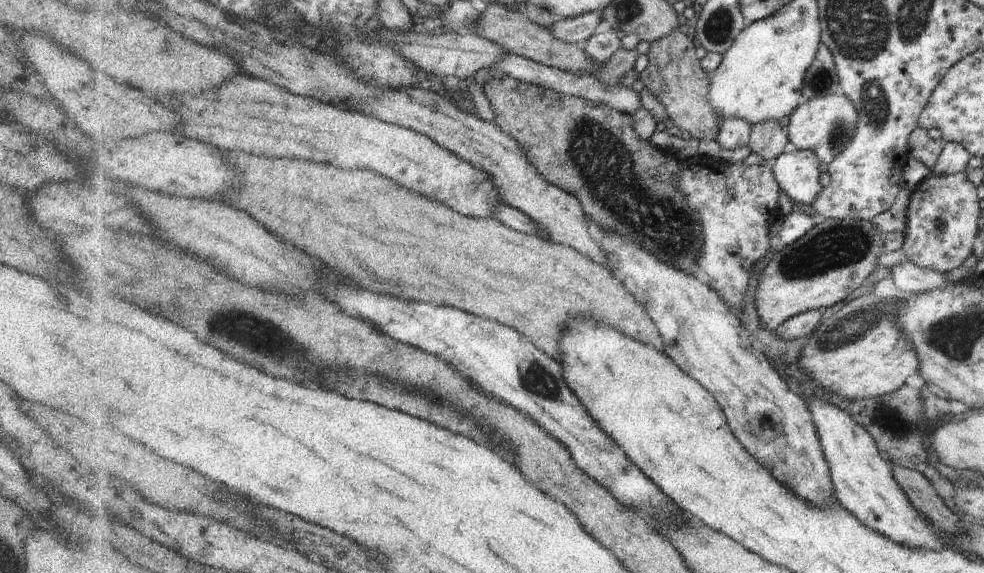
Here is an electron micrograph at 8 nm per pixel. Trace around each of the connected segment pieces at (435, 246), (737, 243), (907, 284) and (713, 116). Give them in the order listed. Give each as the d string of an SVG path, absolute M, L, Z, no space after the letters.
M226 152L229 154L227 160L231 162L231 166L237 168L237 174L243 182L241 190L237 194L233 194L230 198L231 206L235 208L243 208L247 210L253 218L261 220L271 232L279 232L279 236L283 236L287 242L295 242L297 246L305 248L307 252L311 252L313 256L321 258L323 263L338 272L339 275L347 274L349 278L357 280L361 287L369 290L383 293L384 295L393 295L400 299L407 299L411 302L423 302L439 305L440 307L454 307L455 309L464 310L466 313L479 315L490 318L491 320L500 322L501 324L513 327L521 334L524 334L536 347L539 347L544 353L550 355L556 361L560 362L562 357L561 347L558 342L561 341L562 334L568 329L568 322L573 321L575 317L593 317L597 320L605 320L605 323L613 328L617 328L638 340L643 344L648 344L657 348L657 350L665 353L666 344L663 342L662 334L659 332L658 326L653 322L649 313L644 309L642 303L638 301L624 286L622 282L607 268L598 262L595 262L587 255L581 254L573 247L554 243L543 236L532 235L526 232L513 230L513 228L505 226L495 217L477 218L470 217L453 210L450 206L442 202L427 198L426 196L417 194L405 186L401 186L393 182L390 178L385 178L374 170L365 169L342 169L334 164L321 164L321 162L305 162L305 160L289 160L289 158L263 158L263 156L251 156L251 154L241 154L241 152Z
M696 154L684 161L684 168L678 178L678 187L686 194L687 202L693 210L702 214L704 228L704 245L698 260L699 274L712 289L715 289L722 298L731 303L731 309L736 312L743 306L743 300L749 290L751 282L751 270L757 262L761 262L771 249L769 232L772 232L774 221L781 215L777 209L777 200L782 188L775 178L773 163L763 165L743 166L743 164L703 164Z
M909 261L889 267L889 272L891 282L896 286L898 292L914 294L955 284L955 282L945 281L944 274L919 268Z
M675 30L665 38L650 43L650 63L640 75L640 80L655 98L663 104L674 122L674 130L686 130L697 140L716 140L722 118L718 116L709 100L712 74L703 67L695 44L689 36Z

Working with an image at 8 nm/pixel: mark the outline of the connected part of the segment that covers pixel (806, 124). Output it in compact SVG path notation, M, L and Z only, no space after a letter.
M844 92L833 93L824 97L804 100L790 116L790 122L786 129L791 147L815 151L819 160L829 165L850 145L859 121L859 111L855 103Z

